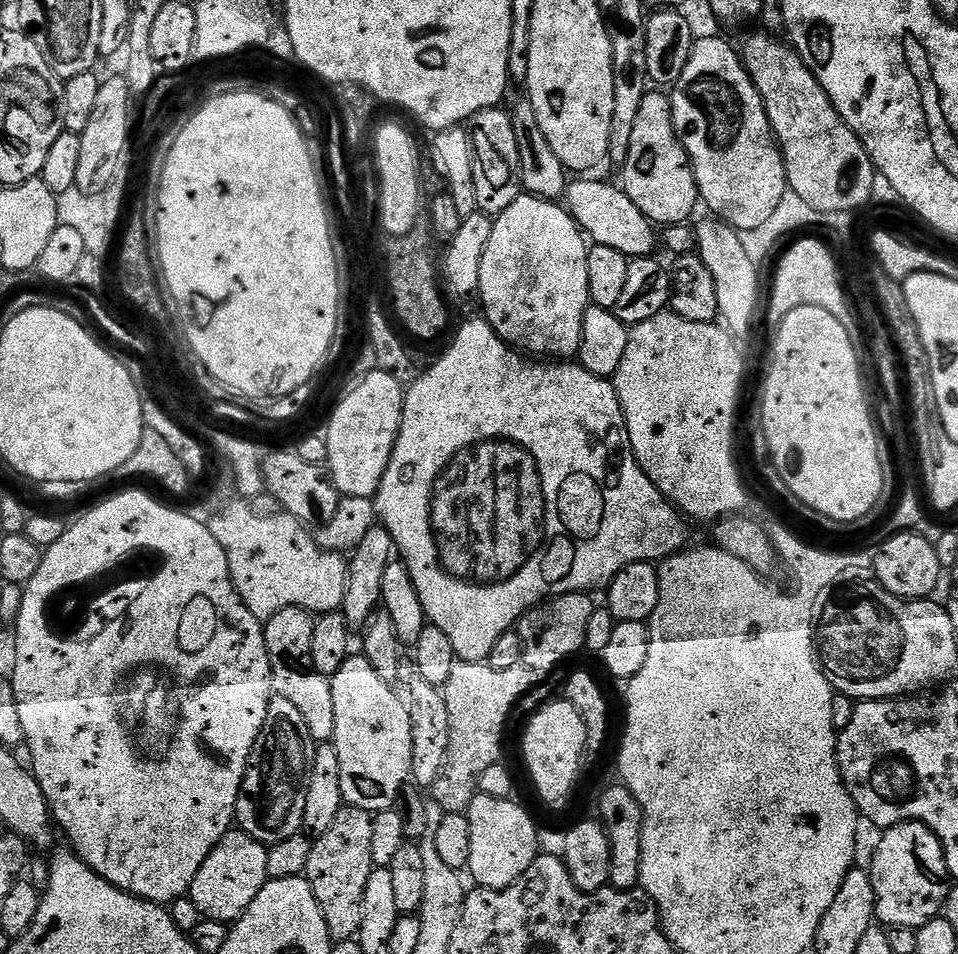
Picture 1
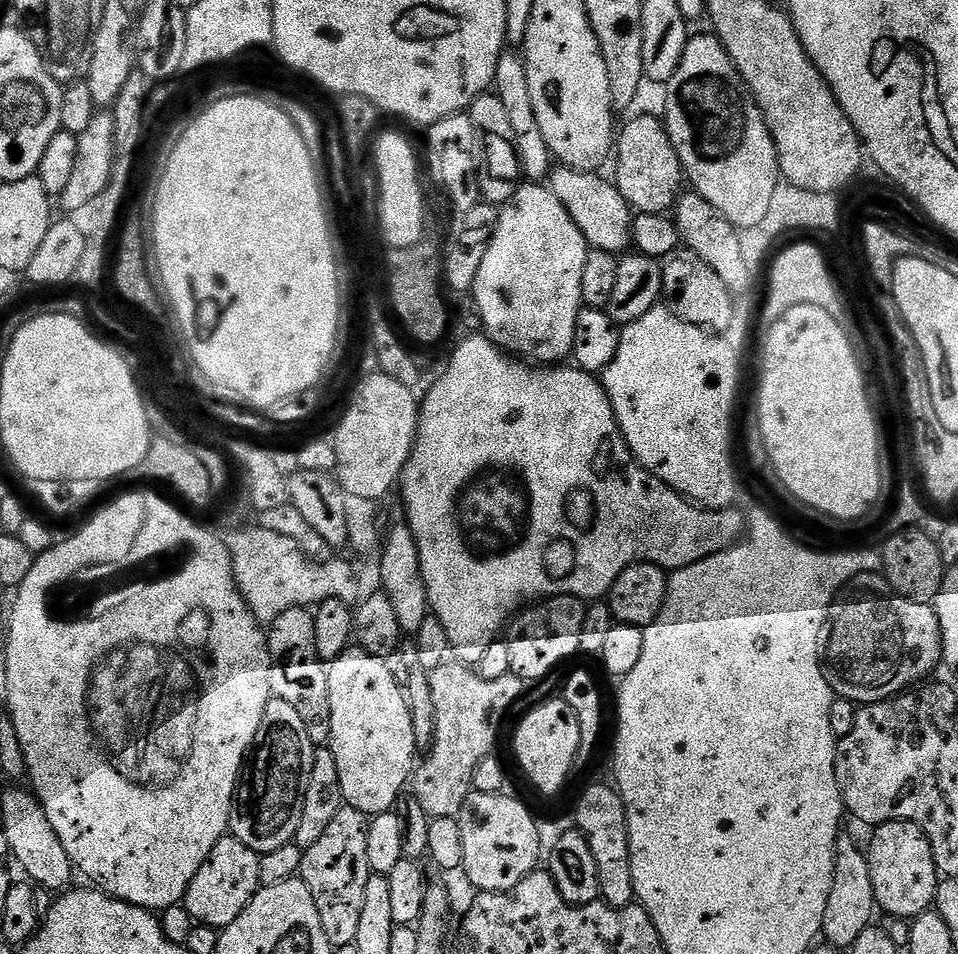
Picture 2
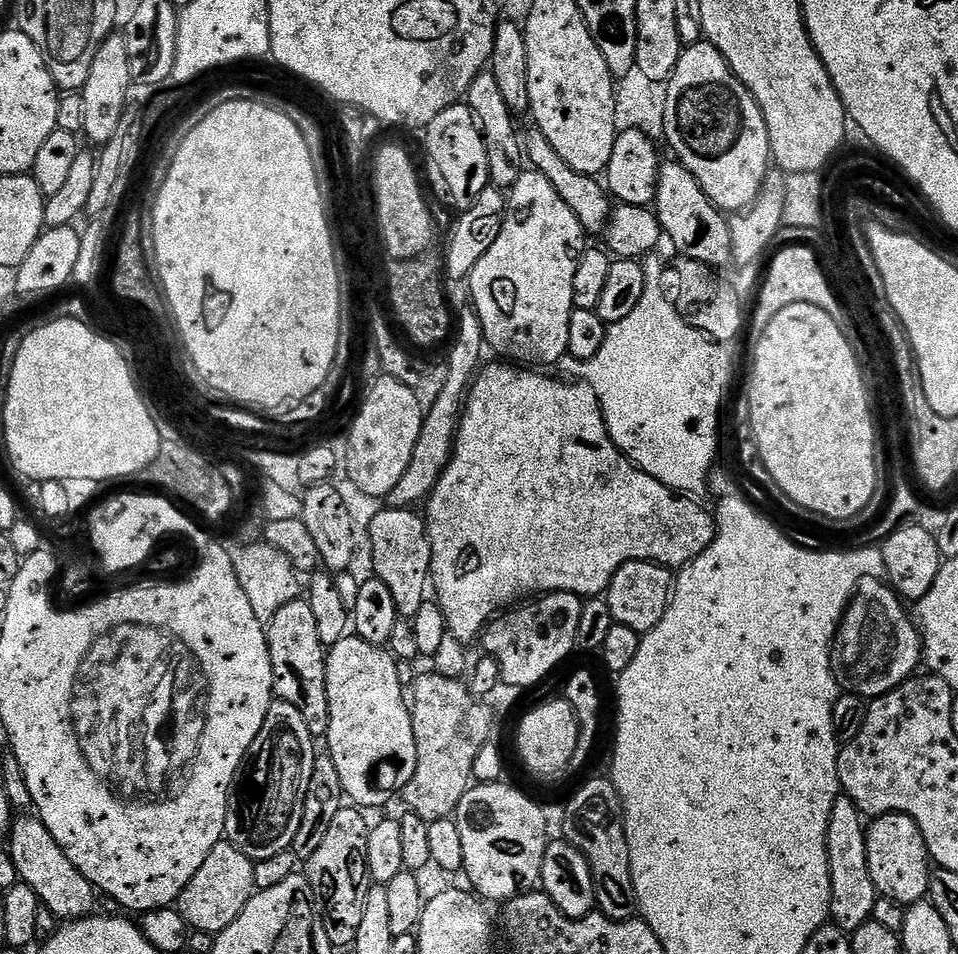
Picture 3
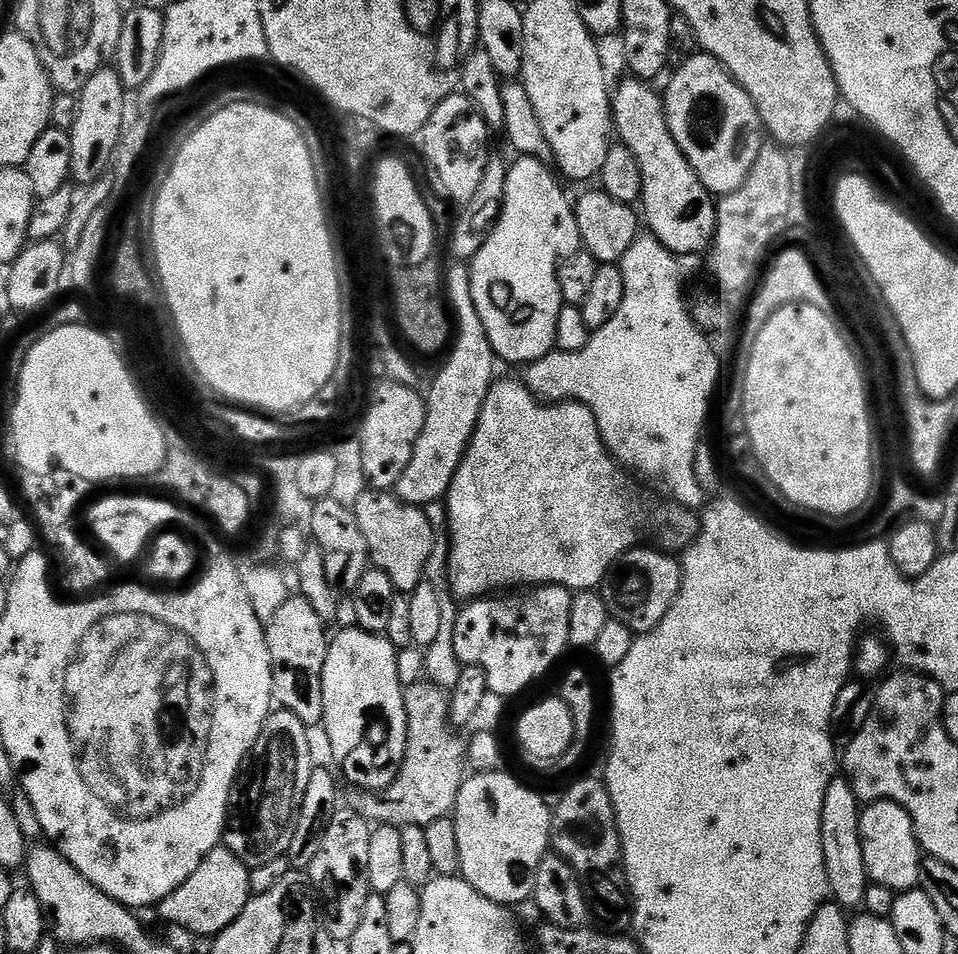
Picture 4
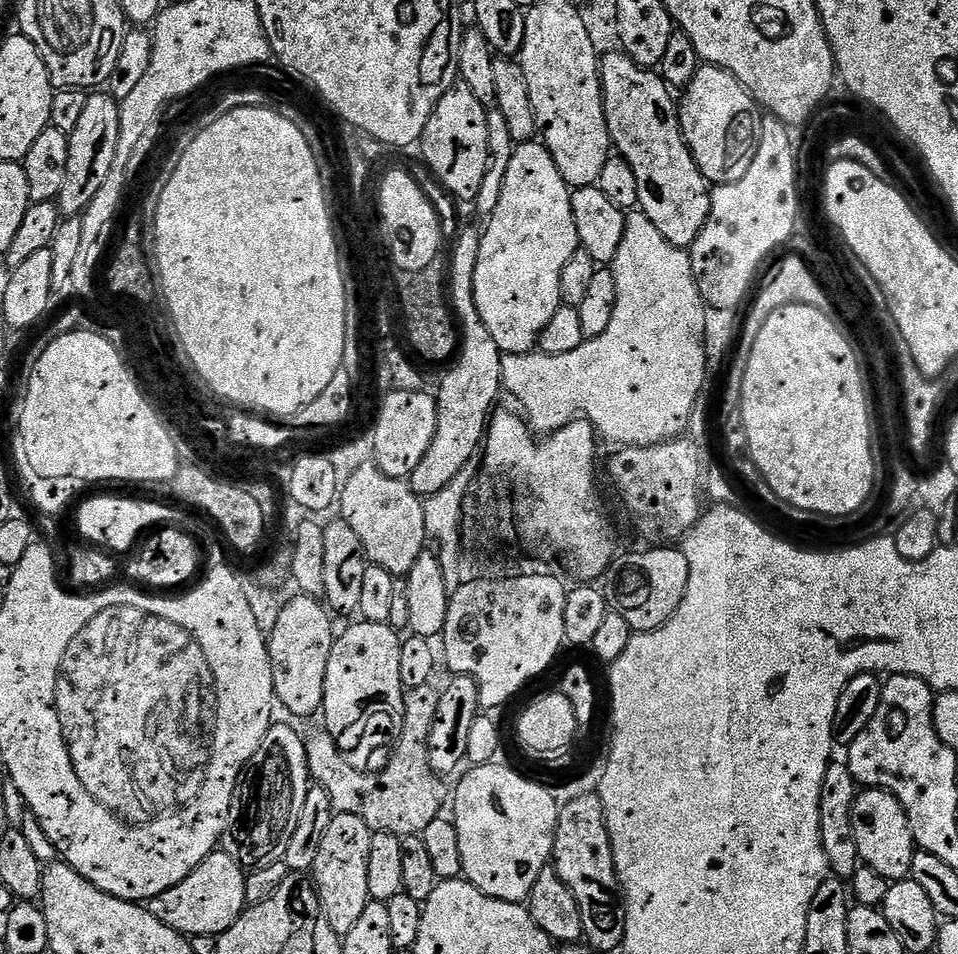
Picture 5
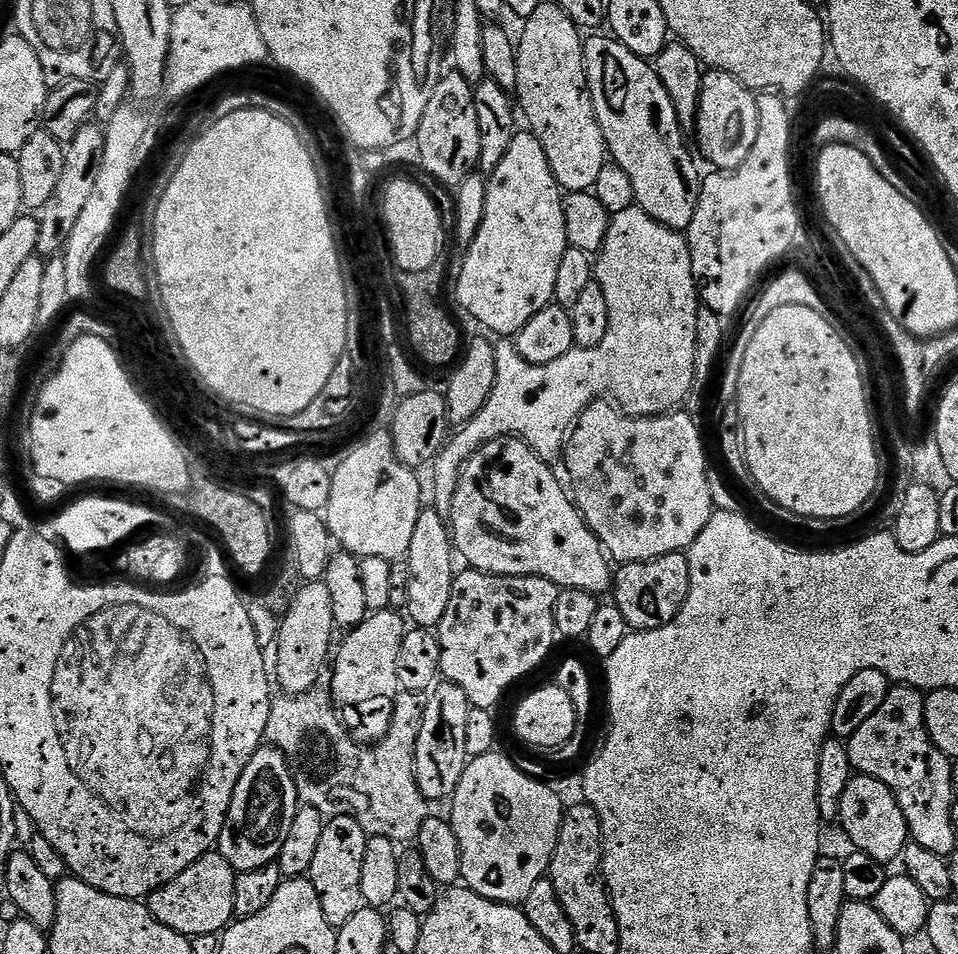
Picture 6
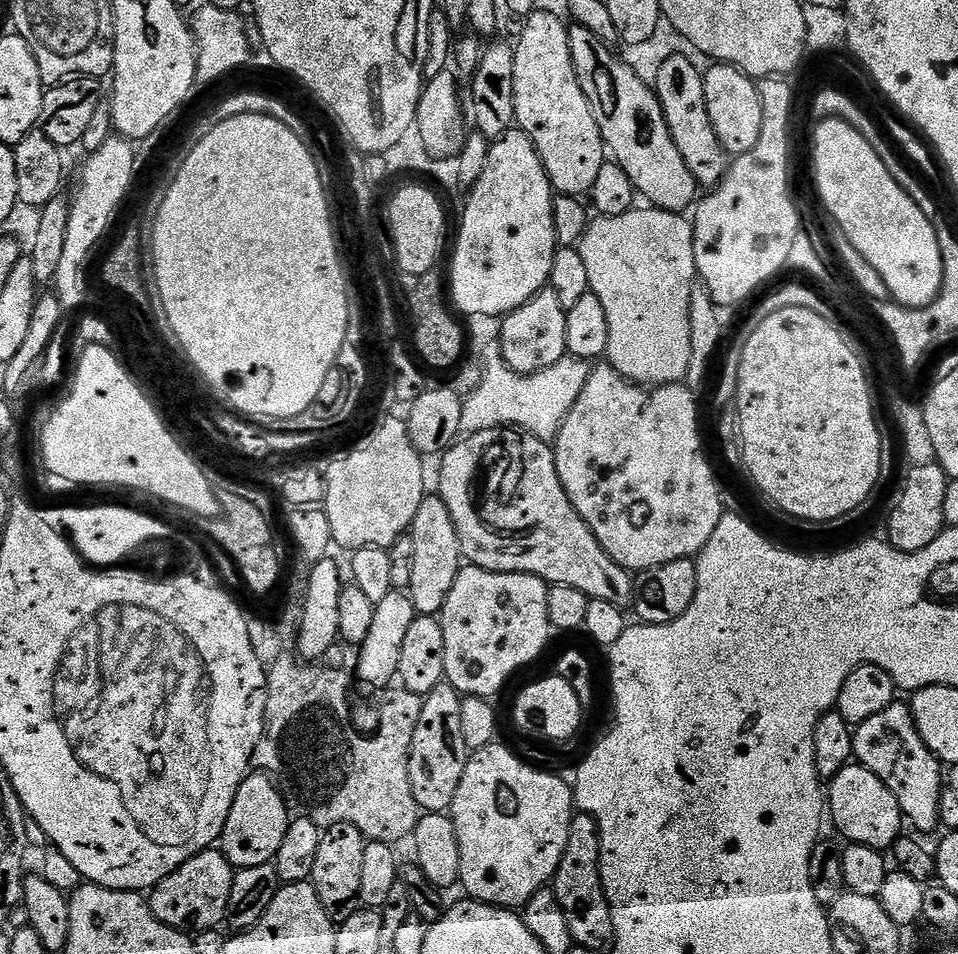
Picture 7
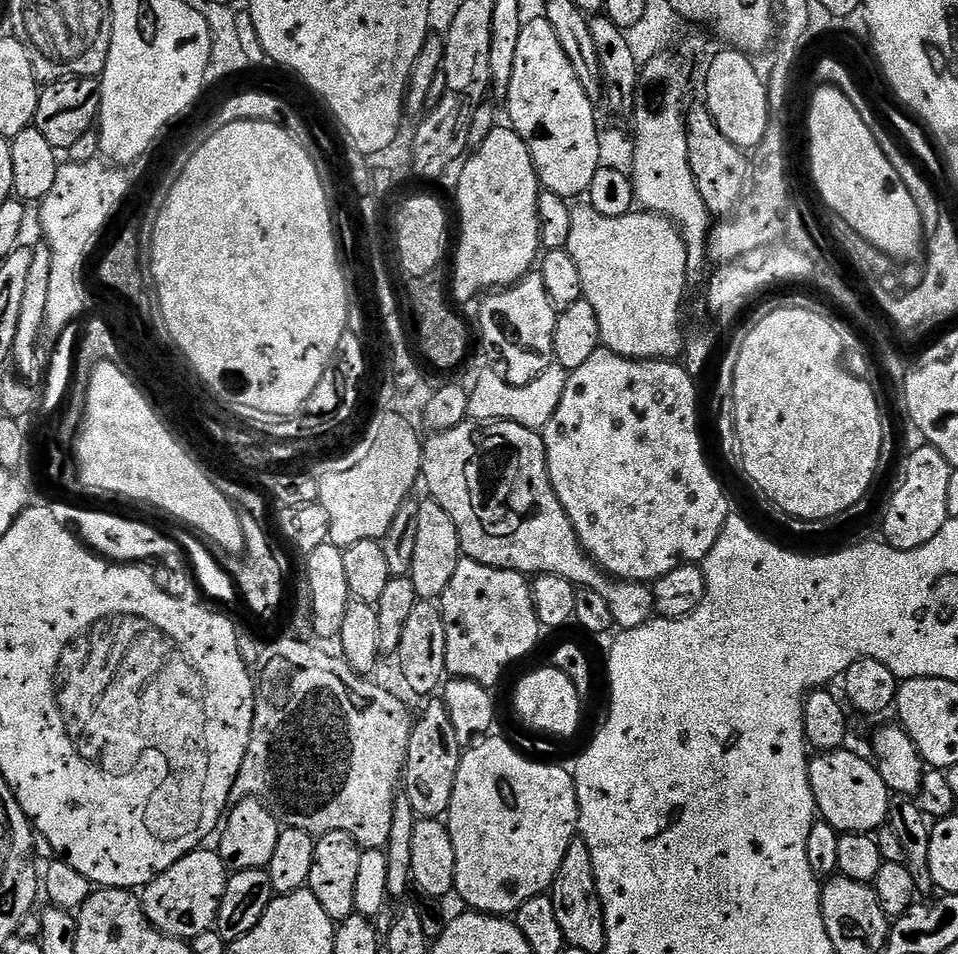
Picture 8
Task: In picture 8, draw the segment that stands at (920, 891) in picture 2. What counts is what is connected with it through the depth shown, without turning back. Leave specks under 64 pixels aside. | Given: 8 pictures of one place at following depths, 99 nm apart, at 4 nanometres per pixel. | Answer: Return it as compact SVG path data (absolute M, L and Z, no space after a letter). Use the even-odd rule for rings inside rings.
M847 747L832 752L813 755L808 762L810 786L814 790L814 802L819 819L824 820L838 833L866 832L875 834L889 823L892 796L882 774L878 774L875 763L867 755L848 752Z

